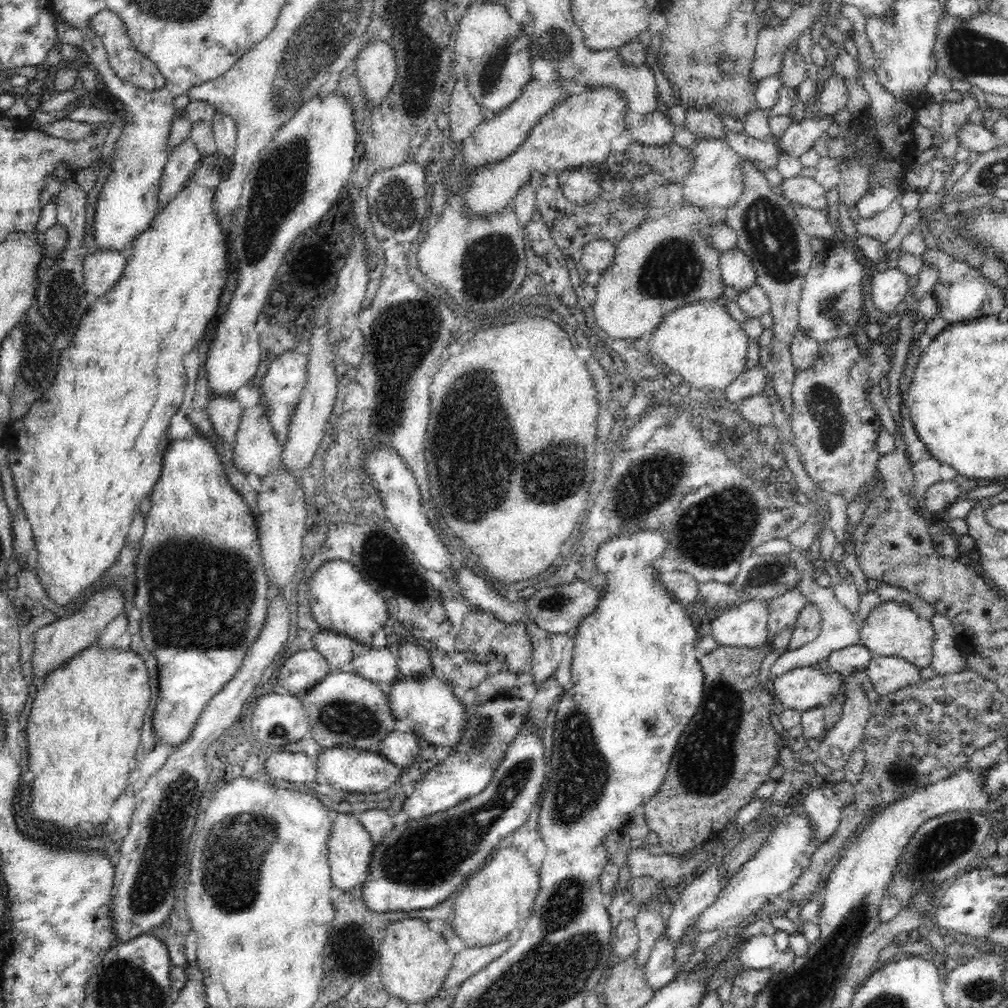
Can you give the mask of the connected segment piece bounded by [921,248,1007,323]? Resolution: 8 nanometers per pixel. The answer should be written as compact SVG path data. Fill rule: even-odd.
M926 249L922 254L922 260L938 269L939 275L936 284L933 286L933 295L939 306L939 316L949 323L974 320L983 316L998 315L1006 308L1005 296L1001 287L986 280L979 269L968 266L965 262L946 254L942 249Z

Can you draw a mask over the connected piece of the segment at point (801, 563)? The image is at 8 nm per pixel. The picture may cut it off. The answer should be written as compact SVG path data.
M793 549L788 552L787 557L788 560L794 564L794 567L798 567L798 570L802 572L799 590L804 594L808 603L813 603L821 610L822 626L820 635L813 642L800 646L800 648L796 648L796 650L784 652L784 654L781 654L776 659L776 662L770 668L772 678L794 668L814 666L814 664L826 662L828 656L830 656L830 653L834 652L834 650L840 650L840 648L846 648L846 646L861 645L861 637L859 634L861 627L854 622L854 614L842 607L842 604L836 597L835 588L832 586L829 588L821 588L816 583L816 578L819 574L814 572L811 564L807 562L808 559L803 556L802 552Z

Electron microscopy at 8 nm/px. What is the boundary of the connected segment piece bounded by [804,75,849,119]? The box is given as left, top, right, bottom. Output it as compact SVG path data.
M836 75L830 76L828 80L824 80L824 88L822 88L820 96L812 104L805 106L804 119L833 115L833 113L847 108L848 96L845 78Z

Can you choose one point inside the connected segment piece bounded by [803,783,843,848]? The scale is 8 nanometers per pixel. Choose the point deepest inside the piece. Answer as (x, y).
(825, 815)

